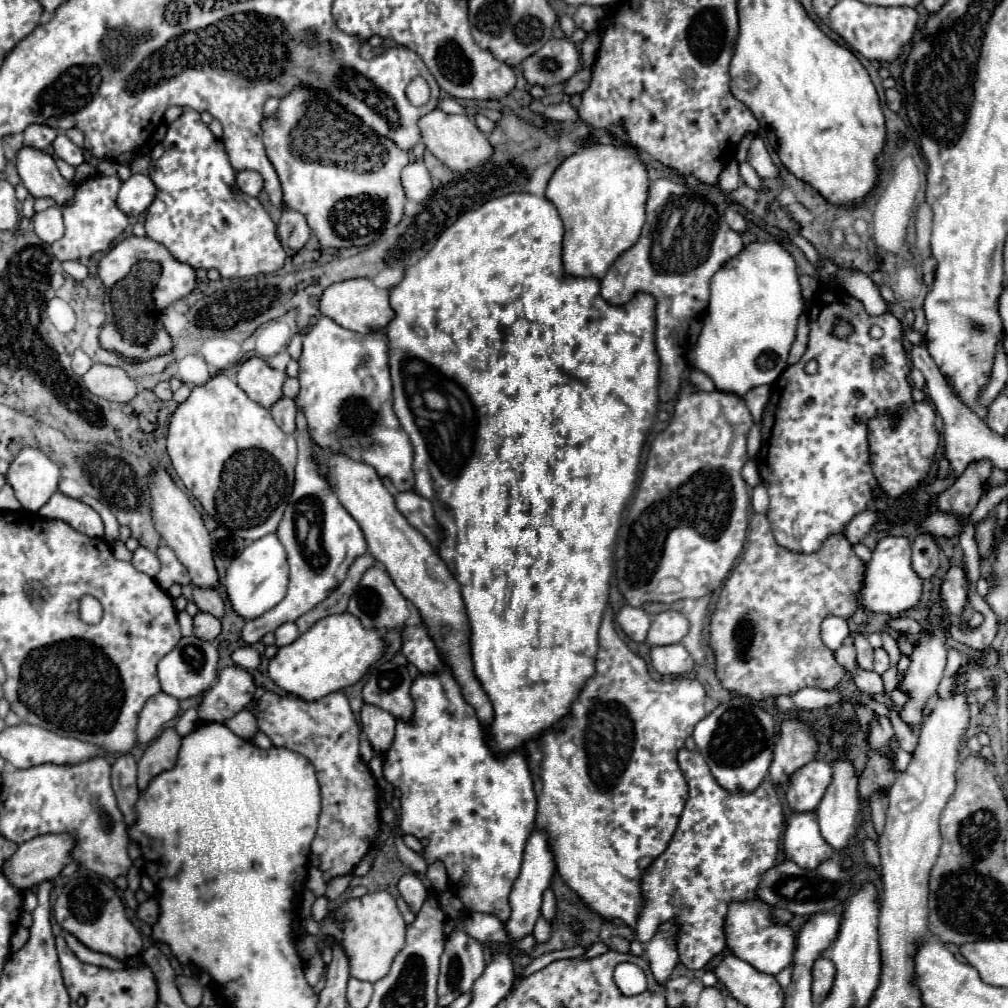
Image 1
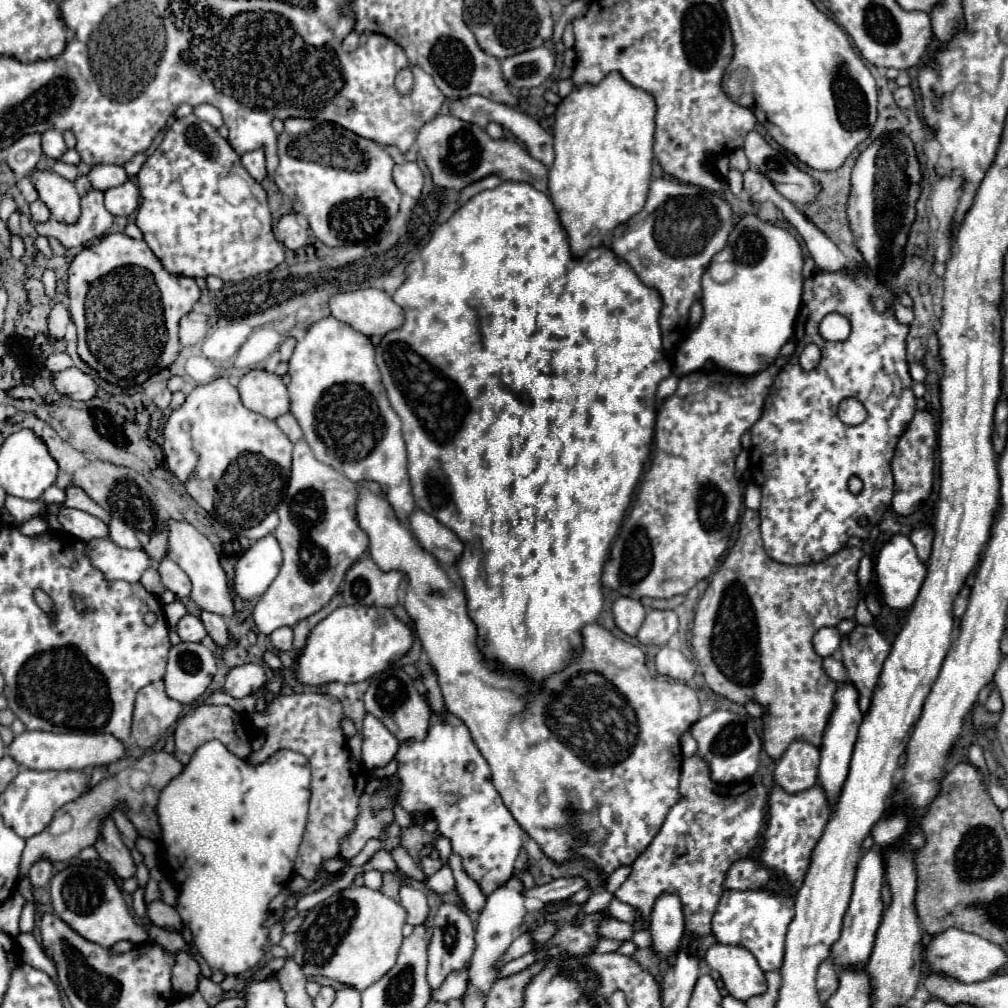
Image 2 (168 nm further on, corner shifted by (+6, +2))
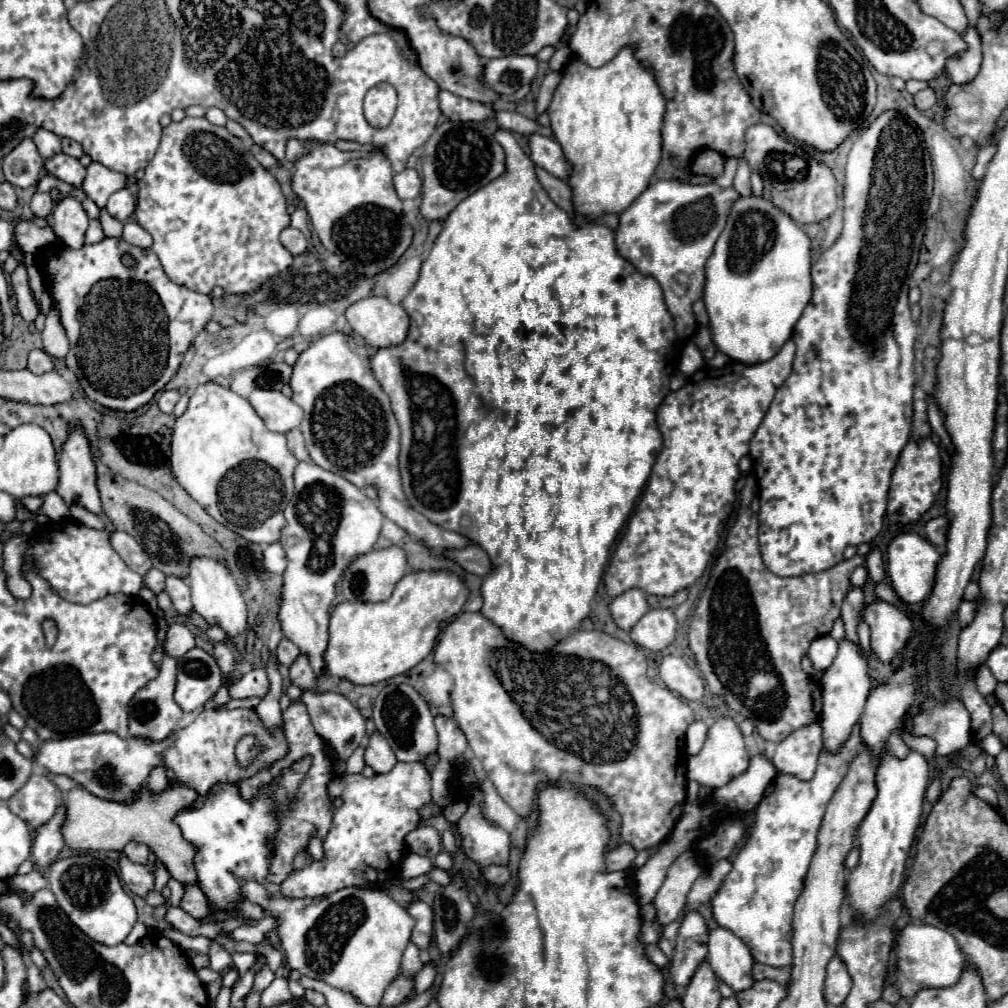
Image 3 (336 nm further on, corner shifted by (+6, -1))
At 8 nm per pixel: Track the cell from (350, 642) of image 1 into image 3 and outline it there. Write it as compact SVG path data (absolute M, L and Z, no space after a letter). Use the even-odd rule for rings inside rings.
M417 570L403 576L389 600L383 602L341 602L329 620L329 646L325 650L327 672L347 678L353 684L377 684L417 666L435 646L441 624L459 616L469 598L469 588L461 576L449 570Z

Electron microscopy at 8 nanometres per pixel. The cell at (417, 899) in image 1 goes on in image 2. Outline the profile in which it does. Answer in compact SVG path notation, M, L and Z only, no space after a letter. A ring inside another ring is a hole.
M403 883L399 889L399 897L401 897L399 903L407 911L407 923L409 925L425 923L429 915L429 905L427 905L427 897L423 891L411 883Z

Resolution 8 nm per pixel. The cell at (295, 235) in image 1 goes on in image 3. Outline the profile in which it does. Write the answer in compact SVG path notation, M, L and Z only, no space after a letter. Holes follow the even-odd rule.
M287 226L287 228L281 232L281 244L283 244L293 256L299 256L299 254L303 254L303 252L307 250L305 236L303 236L299 230L291 228L291 226Z

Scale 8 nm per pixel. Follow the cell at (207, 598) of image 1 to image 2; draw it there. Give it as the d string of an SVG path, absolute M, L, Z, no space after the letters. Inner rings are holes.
M201 611L201 621L207 629L207 633L213 637L215 643L219 643L221 647L229 645L229 635L227 635L227 621L221 615L209 613L209 611Z

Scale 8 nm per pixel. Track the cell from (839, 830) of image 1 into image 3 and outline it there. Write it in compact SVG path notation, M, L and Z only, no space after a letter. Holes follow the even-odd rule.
M843 638L839 640L839 650L835 662L827 668L823 674L821 682L821 692L823 692L823 710L821 710L821 726L823 726L823 748L827 752L835 752L851 734L853 724L859 720L865 708L865 700L871 690L871 680L869 680L869 664L867 658L863 656L859 644Z

